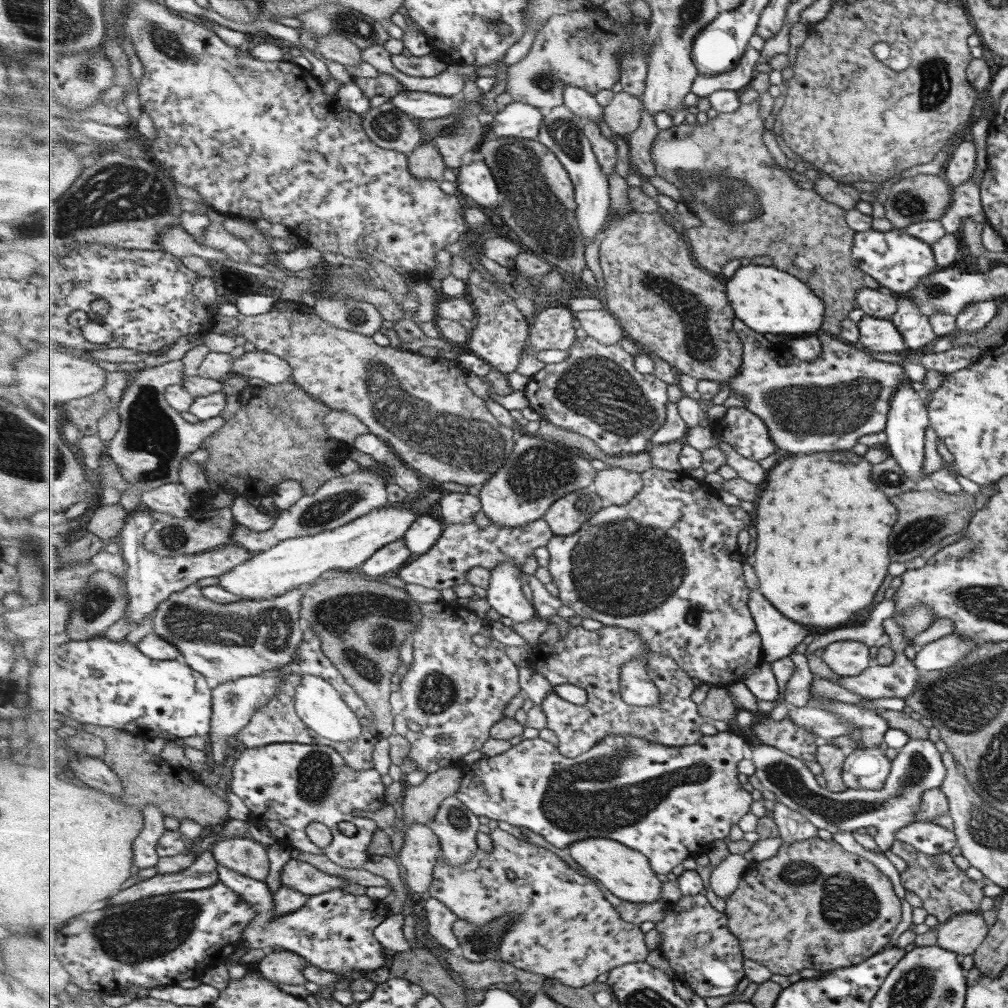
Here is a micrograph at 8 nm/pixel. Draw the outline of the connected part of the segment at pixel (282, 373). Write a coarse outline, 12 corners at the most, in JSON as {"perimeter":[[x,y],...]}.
{"perimeter":[[246,352],[233,374],[280,385],[292,381],[292,366],[280,356]]}

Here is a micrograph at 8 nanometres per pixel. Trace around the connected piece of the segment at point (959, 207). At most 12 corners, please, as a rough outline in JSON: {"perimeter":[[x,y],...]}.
{"perimeter":[[978,184],[952,187],[938,218],[944,232],[959,233],[966,218],[983,223]]}

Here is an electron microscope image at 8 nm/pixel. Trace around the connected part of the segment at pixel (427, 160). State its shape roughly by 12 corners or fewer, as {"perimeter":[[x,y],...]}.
{"perimeter":[[423,143],[409,155],[410,171],[440,182],[447,170],[437,145]]}

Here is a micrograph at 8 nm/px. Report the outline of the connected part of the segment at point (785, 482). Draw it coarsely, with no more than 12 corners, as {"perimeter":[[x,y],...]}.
{"perimeter":[[851,451],[754,509],[757,588],[811,633],[869,606],[896,512]]}

